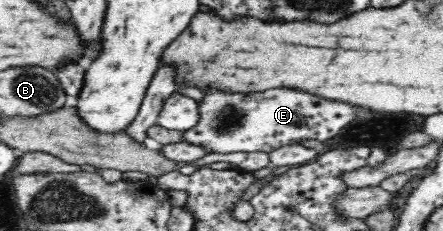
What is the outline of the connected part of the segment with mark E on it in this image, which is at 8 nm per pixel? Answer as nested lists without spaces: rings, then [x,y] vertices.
[[[269,89],[263,93],[219,93],[207,91],[199,105],[199,123],[182,132],[183,139],[215,153],[251,153],[273,151],[283,146],[299,144],[303,139],[327,141],[351,123],[357,109],[337,101],[319,99],[295,89]]]

